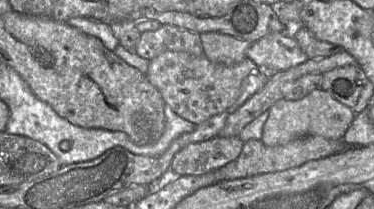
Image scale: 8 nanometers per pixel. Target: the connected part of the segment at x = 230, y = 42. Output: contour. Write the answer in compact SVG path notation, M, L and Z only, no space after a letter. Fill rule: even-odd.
M220 32L200 33L204 55L212 62L231 66L243 61L251 42Z

